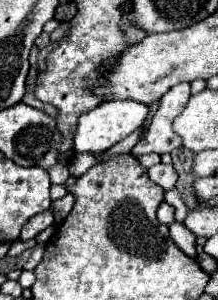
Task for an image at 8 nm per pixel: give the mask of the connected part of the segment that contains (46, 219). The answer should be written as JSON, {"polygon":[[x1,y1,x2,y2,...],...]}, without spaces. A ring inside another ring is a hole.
{"polygon":[[47,210,39,216,33,216,25,226,23,226,23,232,21,232,21,240,29,240,29,238,35,238,39,232,43,232,47,226,53,224,53,212]]}

